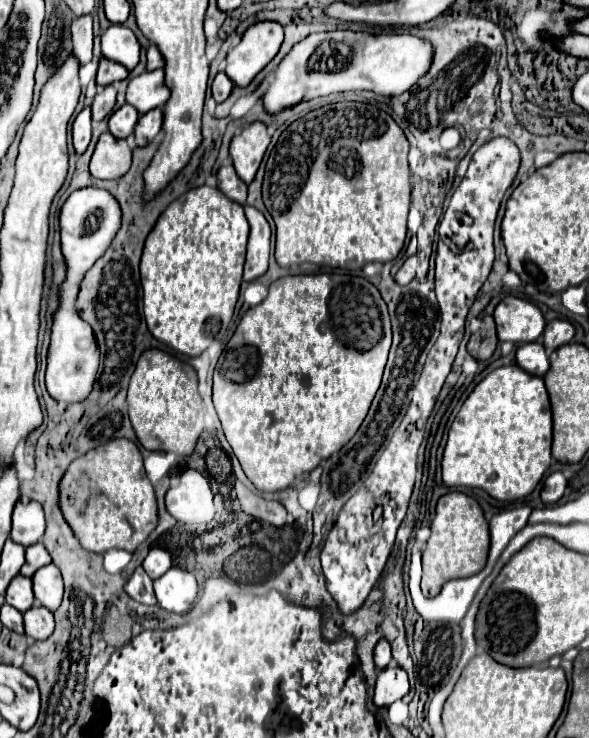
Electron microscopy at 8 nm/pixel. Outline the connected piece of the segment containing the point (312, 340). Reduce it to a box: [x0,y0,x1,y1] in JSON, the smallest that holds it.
[214,274,392,492]

